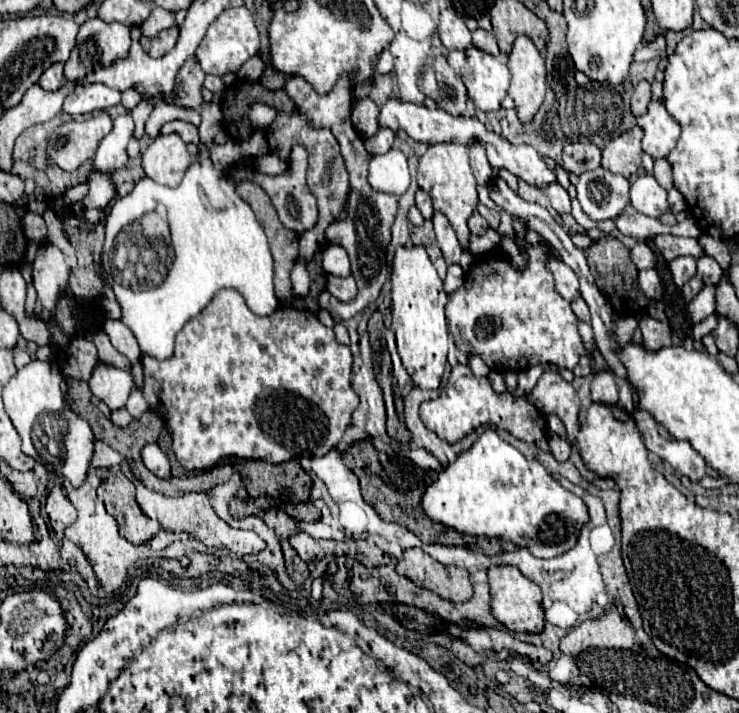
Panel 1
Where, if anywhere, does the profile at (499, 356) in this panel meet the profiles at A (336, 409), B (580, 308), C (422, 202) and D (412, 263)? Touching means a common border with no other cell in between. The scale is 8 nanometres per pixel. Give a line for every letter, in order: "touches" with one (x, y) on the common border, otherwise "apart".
A: apart
B: touches (573, 311)
C: apart
D: touches (446, 319)

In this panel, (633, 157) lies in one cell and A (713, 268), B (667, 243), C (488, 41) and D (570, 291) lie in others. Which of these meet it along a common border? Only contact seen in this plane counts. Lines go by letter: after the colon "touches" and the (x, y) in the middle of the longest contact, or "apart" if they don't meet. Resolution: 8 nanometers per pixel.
A: apart
B: apart
C: apart
D: apart

